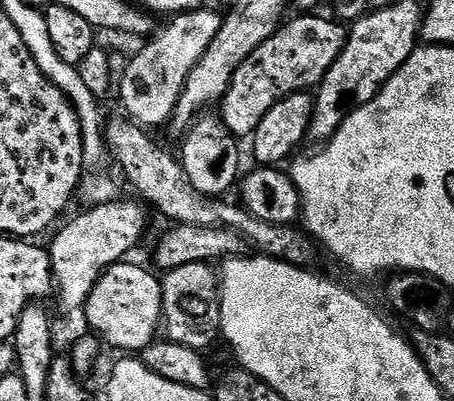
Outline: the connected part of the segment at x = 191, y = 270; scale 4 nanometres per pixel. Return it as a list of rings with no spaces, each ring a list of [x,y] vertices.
[[[210,263],[190,264],[174,268],[162,277],[163,318],[162,327],[166,339],[181,346],[207,350],[207,347],[221,336],[223,319],[221,318],[221,276]]]

